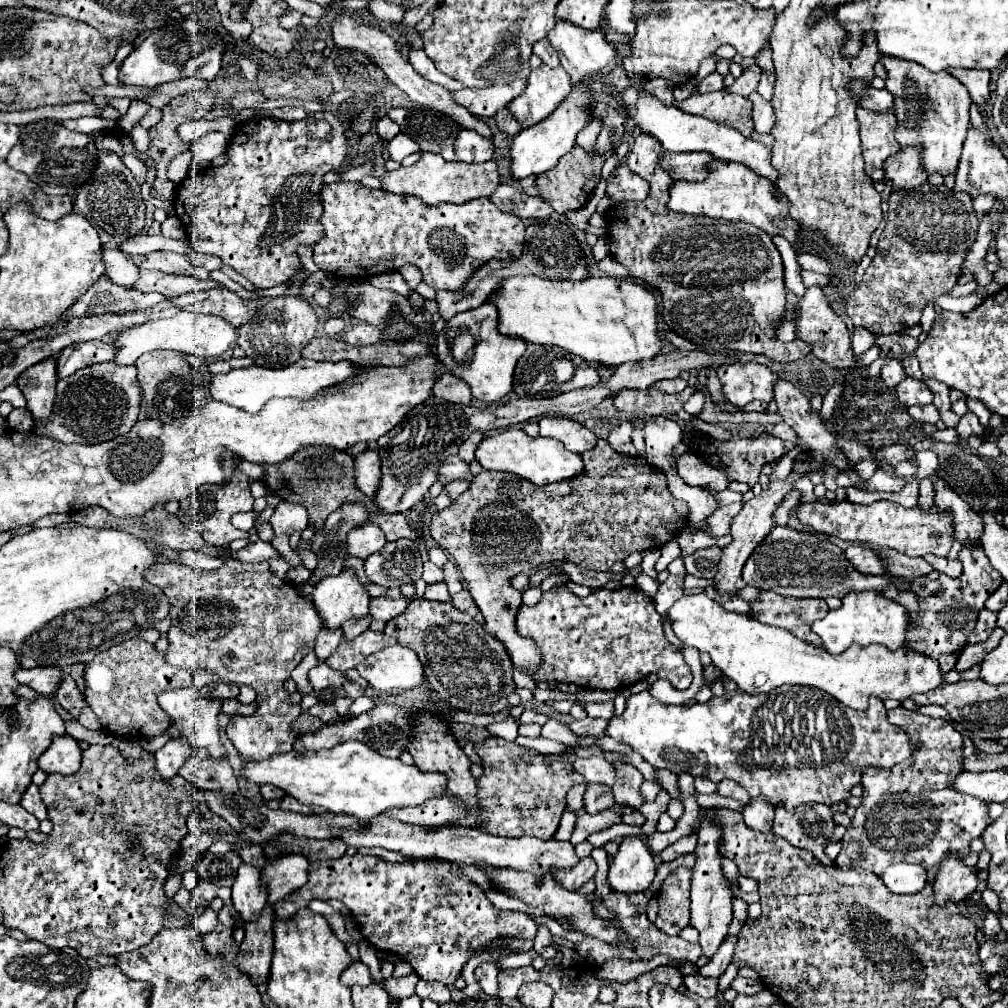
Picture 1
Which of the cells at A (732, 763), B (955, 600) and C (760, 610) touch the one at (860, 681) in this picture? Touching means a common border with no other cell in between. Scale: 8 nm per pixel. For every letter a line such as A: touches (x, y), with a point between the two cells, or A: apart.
A: touches (817, 689)
B: touches (925, 655)
C: touches (787, 631)

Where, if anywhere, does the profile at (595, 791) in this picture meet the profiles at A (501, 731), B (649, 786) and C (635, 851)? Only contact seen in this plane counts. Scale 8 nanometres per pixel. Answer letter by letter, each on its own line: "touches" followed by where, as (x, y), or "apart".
A: apart
B: apart
C: apart

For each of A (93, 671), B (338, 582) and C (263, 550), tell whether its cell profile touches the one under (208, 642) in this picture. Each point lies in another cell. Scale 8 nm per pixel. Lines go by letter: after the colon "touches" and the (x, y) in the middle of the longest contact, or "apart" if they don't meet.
A: touches (167, 660)
B: touches (318, 614)
C: touches (245, 562)

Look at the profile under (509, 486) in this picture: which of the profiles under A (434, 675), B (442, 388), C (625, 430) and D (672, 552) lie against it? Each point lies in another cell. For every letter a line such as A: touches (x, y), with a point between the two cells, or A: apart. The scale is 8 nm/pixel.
A: touches (501, 643)
B: apart
C: touches (618, 451)
D: touches (669, 540)

